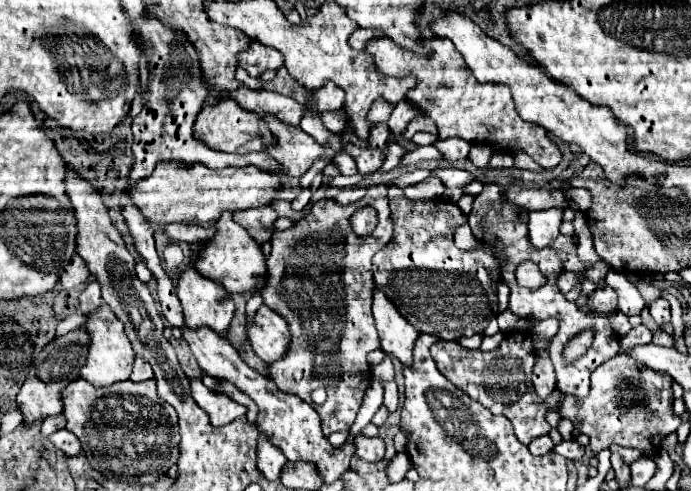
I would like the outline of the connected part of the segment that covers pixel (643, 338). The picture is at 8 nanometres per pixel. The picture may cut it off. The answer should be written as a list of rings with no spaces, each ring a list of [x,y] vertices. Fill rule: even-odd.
[[[638,325],[632,331],[628,331],[624,337],[620,337],[620,347],[624,351],[628,351],[628,349],[632,349],[636,345],[646,345],[650,341],[652,341],[652,331],[646,329],[644,325]]]

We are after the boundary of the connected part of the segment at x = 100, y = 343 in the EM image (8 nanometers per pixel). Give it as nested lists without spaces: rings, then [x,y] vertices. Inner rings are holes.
[[[102,305],[98,309],[98,313],[92,313],[88,315],[84,327],[90,331],[92,335],[92,345],[88,347],[88,361],[86,361],[86,367],[80,369],[82,377],[86,381],[90,381],[94,387],[108,387],[112,383],[118,383],[118,381],[126,381],[130,379],[130,373],[132,373],[132,365],[134,365],[134,351],[132,351],[132,345],[130,345],[130,339],[126,337],[124,333],[124,325],[122,321],[114,315],[114,311],[110,311],[110,307]]]

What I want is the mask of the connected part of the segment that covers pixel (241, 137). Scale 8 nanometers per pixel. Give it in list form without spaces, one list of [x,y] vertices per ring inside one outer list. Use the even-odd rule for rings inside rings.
[[[224,99],[220,103],[216,103],[214,107],[210,107],[210,111],[200,111],[200,115],[194,123],[194,135],[198,135],[198,139],[202,139],[214,151],[236,153],[236,155],[264,151],[268,145],[272,145],[276,141],[272,131],[270,131],[270,139],[268,139],[266,121],[260,115],[242,109],[234,99]]]

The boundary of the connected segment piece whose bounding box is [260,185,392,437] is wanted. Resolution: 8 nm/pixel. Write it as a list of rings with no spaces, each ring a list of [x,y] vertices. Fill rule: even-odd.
[[[372,185],[368,195],[352,205],[338,205],[334,201],[322,199],[312,205],[308,217],[300,219],[294,227],[286,231],[276,231],[272,237],[272,253],[268,257],[268,281],[266,287],[260,291],[264,297],[264,305],[278,311],[290,325],[292,341],[290,351],[278,359],[278,363],[270,363],[268,369],[272,373],[274,383],[280,391],[292,393],[306,403],[312,403],[312,389],[322,385],[328,393],[328,399],[322,405],[314,405],[314,411],[322,419],[322,433],[328,437],[334,431],[348,431],[356,419],[356,413],[362,405],[362,397],[370,387],[372,373],[366,361],[366,355],[380,347],[378,331],[372,317],[372,255],[380,251],[392,237],[392,219],[388,209],[388,187],[386,185]],[[360,207],[374,207],[378,213],[378,225],[372,235],[360,237],[352,231],[350,217]]]

